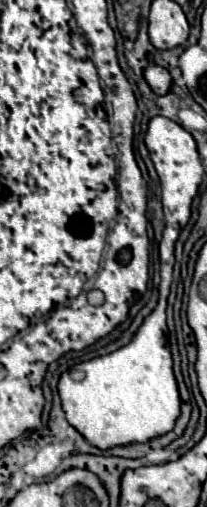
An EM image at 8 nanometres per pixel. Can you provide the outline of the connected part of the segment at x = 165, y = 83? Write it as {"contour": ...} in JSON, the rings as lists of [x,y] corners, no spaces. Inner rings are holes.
{"contour":[[[156,64],[148,66],[148,68],[144,70],[144,78],[146,78],[148,86],[152,88],[152,92],[156,92],[156,94],[166,94],[166,92],[170,90],[172,78],[170,78],[168,70],[162,68],[162,66],[156,66]]]}

